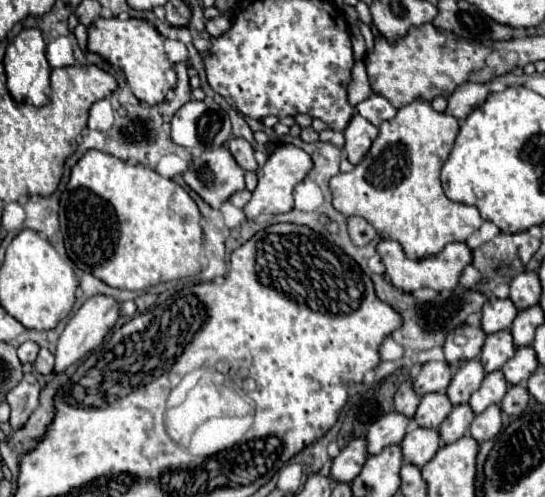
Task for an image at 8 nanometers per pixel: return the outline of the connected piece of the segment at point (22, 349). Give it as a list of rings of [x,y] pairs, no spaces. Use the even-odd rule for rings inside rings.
[[[26,341],[18,347],[18,357],[22,363],[34,363],[36,355],[38,355],[38,345],[34,341]]]

